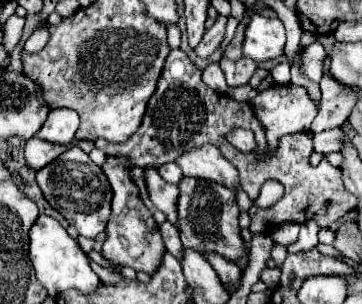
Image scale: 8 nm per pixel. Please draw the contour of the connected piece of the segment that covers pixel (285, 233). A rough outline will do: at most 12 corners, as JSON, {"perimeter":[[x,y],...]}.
{"perimeter":[[279,224],[271,230],[277,244],[297,242],[297,224]]}

